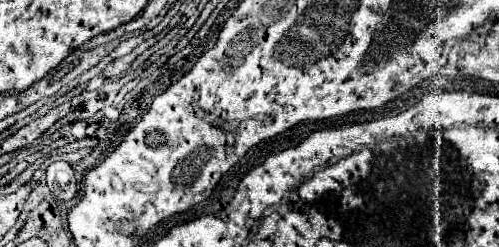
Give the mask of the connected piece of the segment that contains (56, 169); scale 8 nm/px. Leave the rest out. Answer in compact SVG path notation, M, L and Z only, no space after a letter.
M57 161L47 167L47 187L59 201L69 201L77 193L77 181L75 173L69 163Z

